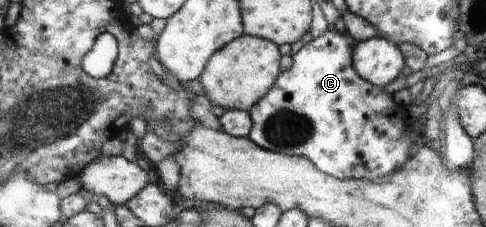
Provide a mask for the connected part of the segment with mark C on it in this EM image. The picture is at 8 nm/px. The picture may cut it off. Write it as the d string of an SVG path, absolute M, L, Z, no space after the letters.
M334 28L303 44L292 55L292 67L281 72L273 89L248 111L252 119L248 138L259 147L278 154L305 156L322 172L336 178L383 180L403 166L409 159L409 143L405 141L407 116L382 87L369 83L357 73L351 60L354 45L347 33L339 34Z

